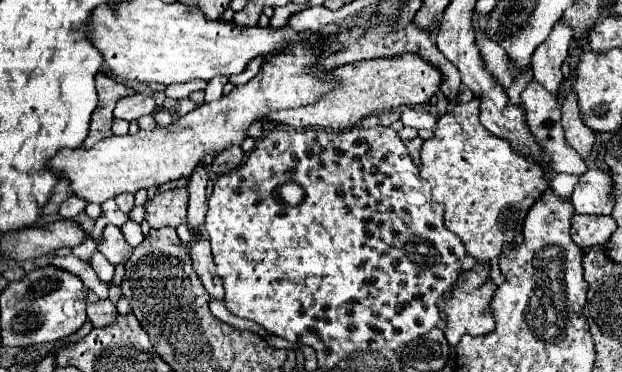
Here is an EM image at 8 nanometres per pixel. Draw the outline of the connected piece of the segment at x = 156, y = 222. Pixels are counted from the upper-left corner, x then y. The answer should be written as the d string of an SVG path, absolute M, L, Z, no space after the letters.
M169 188L145 202L145 220L151 228L177 228L187 220L187 188Z

